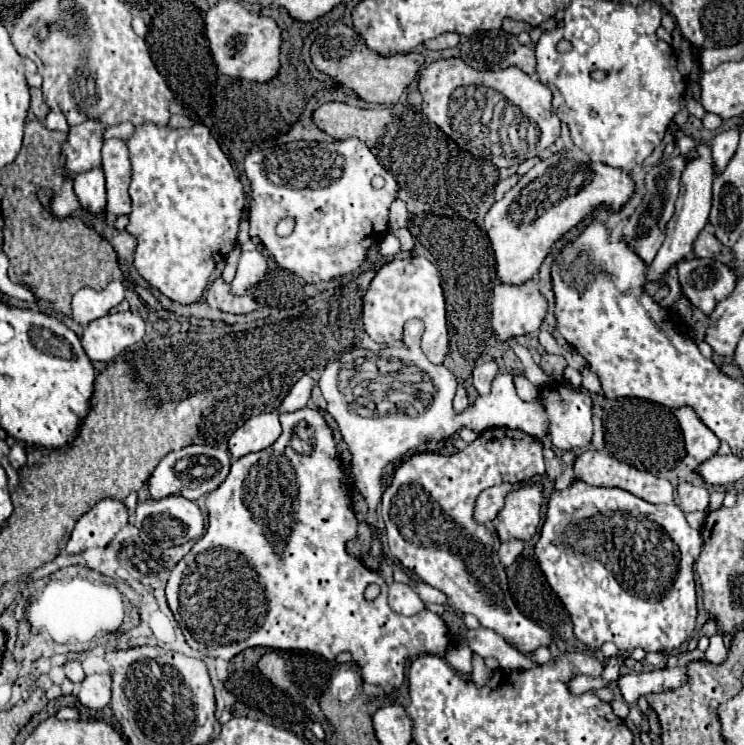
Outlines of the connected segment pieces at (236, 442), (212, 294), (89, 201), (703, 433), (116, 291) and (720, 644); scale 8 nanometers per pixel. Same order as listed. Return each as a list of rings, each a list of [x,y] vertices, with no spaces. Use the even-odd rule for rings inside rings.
[[[262,413],[248,419],[228,441],[232,459],[240,459],[248,453],[262,451],[270,447],[282,433],[282,425],[278,421],[278,413]]]
[[[216,279],[208,289],[208,305],[220,311],[246,313],[248,303],[250,303],[250,297],[232,297],[230,287],[222,279]]]
[[[102,167],[82,171],[74,177],[74,191],[82,207],[90,213],[98,213],[106,207],[106,189]]]
[[[682,405],[674,409],[674,415],[682,427],[684,443],[686,443],[686,453],[692,455],[696,461],[706,461],[718,451],[720,439],[700,421],[696,411],[688,405]]]
[[[120,279],[108,283],[108,287],[102,291],[84,287],[72,297],[72,319],[84,327],[88,325],[88,321],[108,315],[112,307],[122,303],[124,294],[125,286]]]
[[[720,633],[710,637],[710,647],[704,653],[704,657],[706,657],[708,663],[714,663],[714,665],[720,665],[720,663],[724,663],[728,659],[728,647],[726,647],[724,637]]]

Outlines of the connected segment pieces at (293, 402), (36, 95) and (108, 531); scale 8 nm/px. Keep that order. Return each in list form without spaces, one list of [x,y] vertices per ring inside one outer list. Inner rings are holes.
[[[304,375],[304,377],[290,389],[290,393],[284,397],[284,401],[282,401],[282,405],[280,405],[278,411],[298,411],[298,409],[306,407],[314,385],[316,385],[316,381],[314,381],[312,377],[308,377],[308,375]]]
[[[30,89],[30,95],[32,95],[32,103],[30,103],[30,111],[36,115],[36,119],[42,123],[48,115],[48,105],[44,103],[42,99],[42,91],[40,89]]]
[[[106,497],[84,513],[66,545],[68,553],[80,553],[90,547],[106,547],[114,535],[128,525],[128,507],[120,499]]]

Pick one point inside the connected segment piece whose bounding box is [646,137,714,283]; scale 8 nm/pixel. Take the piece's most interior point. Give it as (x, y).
(693, 204)

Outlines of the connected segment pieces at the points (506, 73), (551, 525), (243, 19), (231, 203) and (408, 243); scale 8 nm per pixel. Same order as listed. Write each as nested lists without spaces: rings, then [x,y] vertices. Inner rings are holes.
[[[460,57],[438,59],[420,69],[418,91],[424,99],[422,111],[432,123],[462,149],[492,161],[498,169],[540,157],[560,135],[560,119],[552,113],[550,87],[518,67],[476,71]],[[452,99],[456,99],[456,105],[452,105]]]
[[[574,481],[568,489],[564,491],[554,491],[550,501],[548,501],[548,511],[546,511],[546,521],[540,533],[540,539],[534,547],[536,559],[540,563],[542,573],[546,575],[550,587],[556,591],[556,595],[560,597],[560,601],[564,603],[566,611],[570,613],[572,625],[574,625],[574,635],[586,643],[590,649],[600,649],[602,643],[612,641],[620,651],[628,651],[632,653],[636,647],[642,647],[646,653],[654,651],[676,651],[684,641],[688,641],[694,633],[696,627],[696,587],[694,587],[694,561],[700,555],[700,547],[702,547],[702,535],[700,531],[694,531],[688,521],[684,511],[678,505],[652,505],[624,489],[604,489],[604,487],[592,487],[584,481]]]
[[[220,1],[216,3],[204,17],[206,23],[206,39],[210,45],[210,53],[214,57],[216,67],[228,75],[228,77],[238,77],[238,79],[248,79],[248,81],[270,81],[280,67],[280,29],[270,17],[260,17],[252,15],[246,11],[240,3],[236,1]],[[232,37],[242,37],[244,45],[238,51],[232,51],[228,47]]]
[[[142,123],[126,141],[132,181],[132,211],[126,231],[136,237],[136,271],[162,295],[180,305],[198,303],[208,289],[208,277],[224,251],[236,245],[244,189],[232,163],[202,123],[190,129]]]
[[[406,227],[396,229],[394,235],[400,239],[400,243],[402,243],[402,251],[410,251],[410,249],[414,247],[414,237],[412,237],[412,233],[410,233]]]

